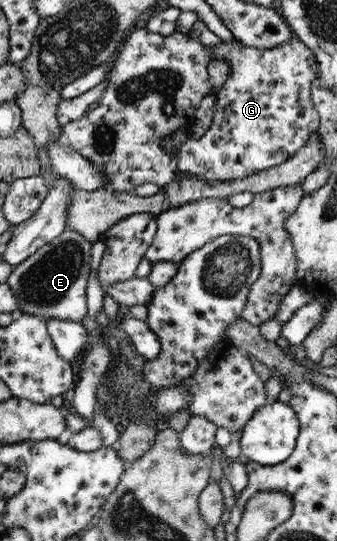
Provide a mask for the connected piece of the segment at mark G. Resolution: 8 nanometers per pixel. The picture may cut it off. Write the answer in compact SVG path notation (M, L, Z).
M296 36L290 42L266 50L244 46L238 40L208 47L212 49L212 60L228 62L231 72L219 90L212 91L216 95L216 107L208 132L197 139L188 138L180 146L177 172L182 176L192 174L194 178L206 182L231 181L253 177L256 172L268 170L296 155L310 139L310 133L320 126L319 114L311 98L313 80L319 69L316 54Z

